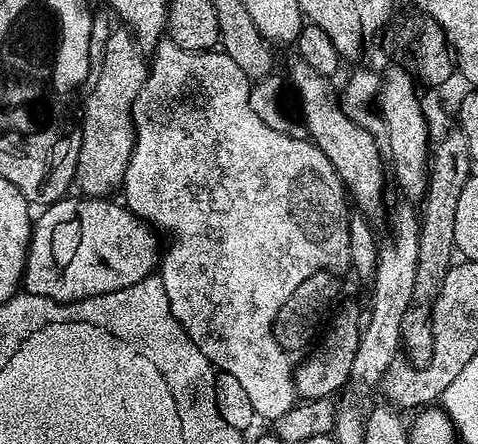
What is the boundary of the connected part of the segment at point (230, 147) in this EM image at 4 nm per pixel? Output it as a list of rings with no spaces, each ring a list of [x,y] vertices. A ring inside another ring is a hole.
[[[172,40],[159,41],[148,61],[144,87],[134,100],[134,146],[132,159],[128,159],[126,164],[126,178],[122,180],[121,188],[126,189],[124,204],[127,209],[131,209],[140,220],[149,223],[155,230],[163,234],[166,232],[170,236],[170,242],[167,245],[165,242],[160,253],[160,276],[164,283],[164,292],[168,294],[168,307],[172,307],[172,315],[178,320],[180,327],[184,327],[188,339],[192,339],[192,343],[200,347],[204,359],[208,359],[217,372],[227,372],[245,388],[255,414],[259,418],[267,417],[270,423],[274,423],[296,403],[295,366],[286,361],[278,361],[280,350],[274,338],[274,320],[280,307],[284,307],[284,302],[288,300],[288,295],[292,295],[292,291],[296,291],[296,287],[300,287],[300,283],[304,283],[308,275],[319,271],[346,271],[351,268],[349,221],[352,209],[348,204],[346,186],[342,184],[338,169],[332,167],[328,155],[324,155],[318,145],[305,136],[293,137],[292,134],[286,133],[287,131],[268,127],[268,123],[264,123],[260,115],[252,111],[251,84],[251,78],[246,77],[238,64],[233,59],[228,59],[224,52],[184,51]]]

